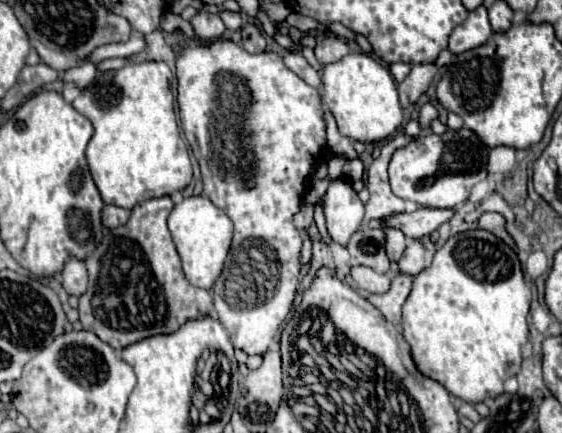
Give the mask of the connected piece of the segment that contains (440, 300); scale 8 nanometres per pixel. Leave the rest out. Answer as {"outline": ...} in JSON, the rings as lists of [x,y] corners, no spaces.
{"outline":[[[468,230],[468,232],[462,232],[462,234],[456,234],[456,236],[452,236],[452,238],[448,238],[448,242],[434,254],[434,260],[432,260],[432,264],[428,266],[428,268],[424,268],[416,278],[414,278],[414,286],[412,286],[412,292],[410,292],[410,296],[408,296],[408,300],[406,300],[406,304],[404,304],[404,308],[402,308],[402,334],[404,334],[404,340],[410,344],[410,354],[412,354],[412,360],[414,360],[414,364],[416,364],[416,368],[424,374],[424,376],[428,376],[428,378],[432,378],[432,380],[438,380],[452,396],[456,396],[456,398],[460,398],[460,400],[464,400],[464,402],[472,402],[472,404],[476,404],[476,402],[484,402],[484,400],[488,400],[488,398],[494,398],[494,396],[500,396],[502,394],[502,384],[504,384],[504,380],[509,378],[504,387],[504,392],[512,395],[516,392],[520,385],[518,384],[518,377],[514,376],[518,370],[520,370],[520,364],[522,369],[522,380],[524,380],[524,384],[522,386],[526,386],[528,390],[535,390],[534,396],[537,396],[536,391],[541,395],[540,388],[534,388],[536,384],[534,382],[540,382],[542,386],[545,387],[542,381],[542,364],[540,356],[532,356],[533,347],[530,345],[526,345],[522,349],[522,354],[520,354],[520,346],[522,344],[526,344],[528,342],[528,322],[526,322],[526,316],[528,316],[528,310],[530,310],[530,288],[526,286],[526,282],[524,282],[524,276],[522,276],[522,268],[520,268],[520,262],[518,262],[518,256],[516,256],[516,252],[512,250],[512,248],[508,248],[500,238],[496,238],[494,234],[490,234],[490,232],[486,232],[486,230]]]}

